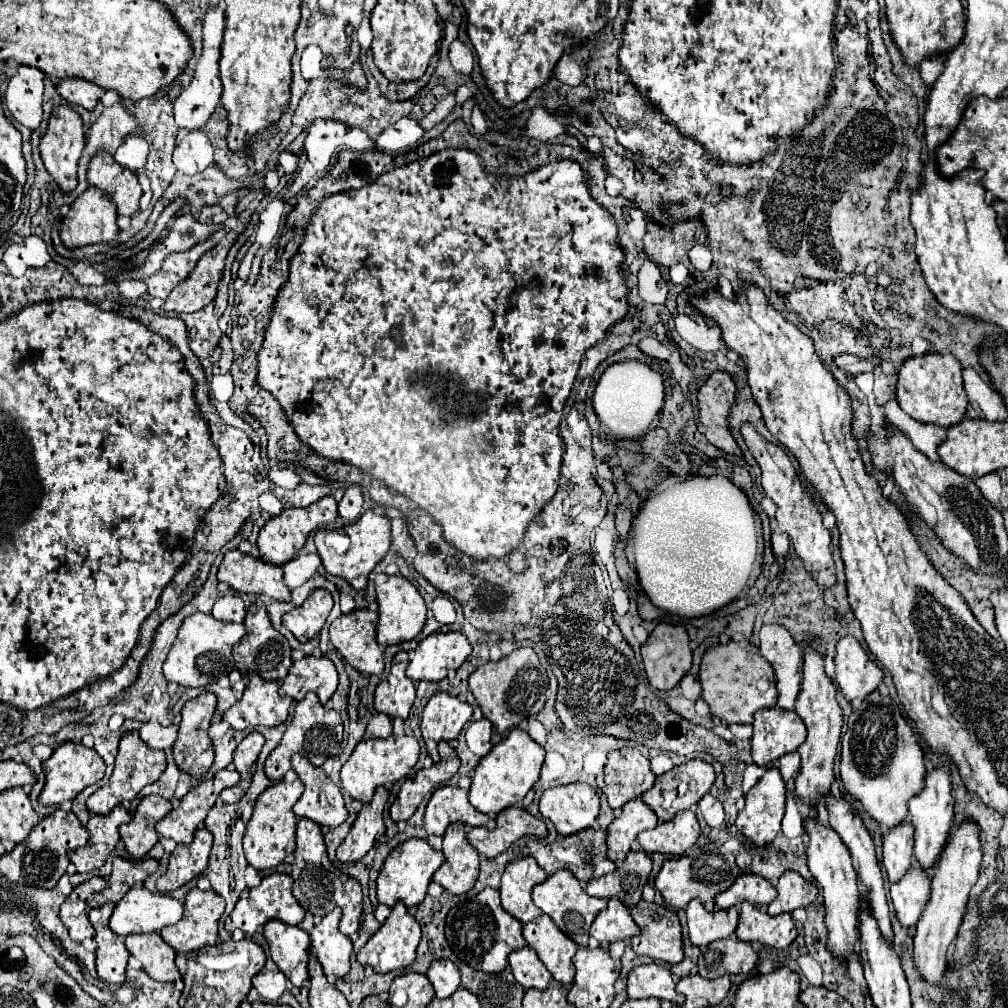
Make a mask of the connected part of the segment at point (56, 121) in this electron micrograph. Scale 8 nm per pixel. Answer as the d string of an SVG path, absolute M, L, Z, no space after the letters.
M56 105L52 109L48 131L40 139L40 155L42 155L46 171L50 173L50 177L58 183L60 191L64 191L64 193L74 191L76 185L78 185L76 165L78 165L82 149L84 149L84 131L82 131L80 115L74 109L66 107L66 105Z

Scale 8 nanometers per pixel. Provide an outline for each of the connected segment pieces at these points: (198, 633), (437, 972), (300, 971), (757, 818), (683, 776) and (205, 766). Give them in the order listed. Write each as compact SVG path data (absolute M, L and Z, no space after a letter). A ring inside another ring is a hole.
M194 613L186 617L178 629L178 637L162 667L166 679L182 687L206 687L218 681L236 667L232 659L232 647L244 637L244 633L246 627L242 623L218 621L212 615L204 613Z
M438 959L430 965L428 969L428 979L434 985L436 997L438 999L446 999L450 997L456 989L460 989L460 971L456 969L456 965L448 959Z
M272 919L264 925L264 937L268 941L272 961L278 965L278 969L296 987L302 987L304 981L308 981L308 933L296 925L286 925L278 919Z
M778 767L766 769L762 779L746 793L746 805L738 813L736 827L754 845L770 843L778 831L784 817L786 785Z
M692 759L692 761L686 761L684 765L670 769L668 773L656 777L654 787L650 791L646 791L642 795L642 799L658 815L660 823L670 821L678 811L694 807L710 791L710 787L714 785L714 779L716 779L716 771L710 763L706 763L702 759Z
M202 691L198 697L186 701L186 705L182 707L182 721L180 721L180 729L178 729L178 739L172 747L174 761L180 771L184 771L196 779L202 779L214 761L212 741L208 737L208 727L210 727L210 719L212 719L214 709L216 709L216 695L210 691Z

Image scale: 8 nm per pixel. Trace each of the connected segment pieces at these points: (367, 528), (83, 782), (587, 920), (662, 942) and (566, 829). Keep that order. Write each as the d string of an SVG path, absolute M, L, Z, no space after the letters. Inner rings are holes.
M368 509L360 515L360 519L356 523L346 525L344 533L350 537L350 547L348 547L346 553L340 555L340 553L332 551L330 545L328 545L330 529L320 529L314 537L314 543L318 547L318 555L322 557L322 565L326 567L326 571L330 575L346 579L354 589L366 589L370 571L376 567L376 563L386 555L386 551L390 547L390 519L382 513L376 513L376 511Z
M66 741L58 745L52 757L44 761L42 767L46 775L46 785L38 797L40 805L60 805L62 801L74 799L84 787L98 783L104 777L104 769L106 769L102 757L94 749L88 749L82 743L74 743L74 741Z
M556 871L552 877L548 877L544 883L538 883L532 891L532 901L546 913L552 917L552 921L560 927L560 931L564 931L574 943L584 945L588 941L588 931L592 921L596 919L596 915L600 911L606 909L606 899L598 899L598 897L590 897L582 883L570 873L570 871Z
M640 901L636 907L632 907L632 917L640 927L640 935L632 937L632 949L638 955L664 963L680 963L682 927L670 909Z
M584 783L546 789L540 797L540 813L550 819L560 835L572 835L592 827L600 809L600 795Z

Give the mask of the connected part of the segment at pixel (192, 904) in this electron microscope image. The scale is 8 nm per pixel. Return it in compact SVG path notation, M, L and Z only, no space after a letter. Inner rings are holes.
M196 887L186 895L184 917L180 919L180 923L164 927L160 935L178 953L188 953L206 945L216 945L218 921L224 913L224 907L224 899L212 889L200 891Z

